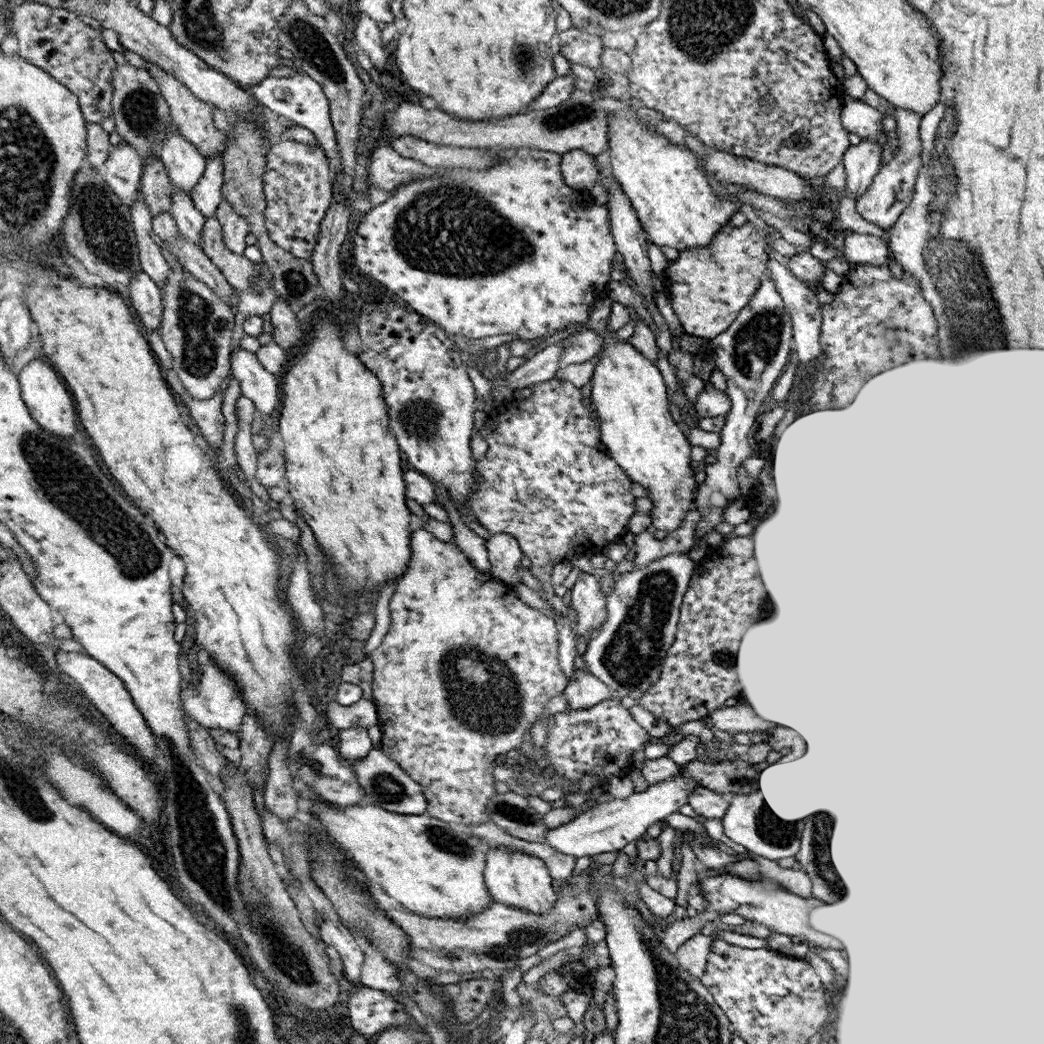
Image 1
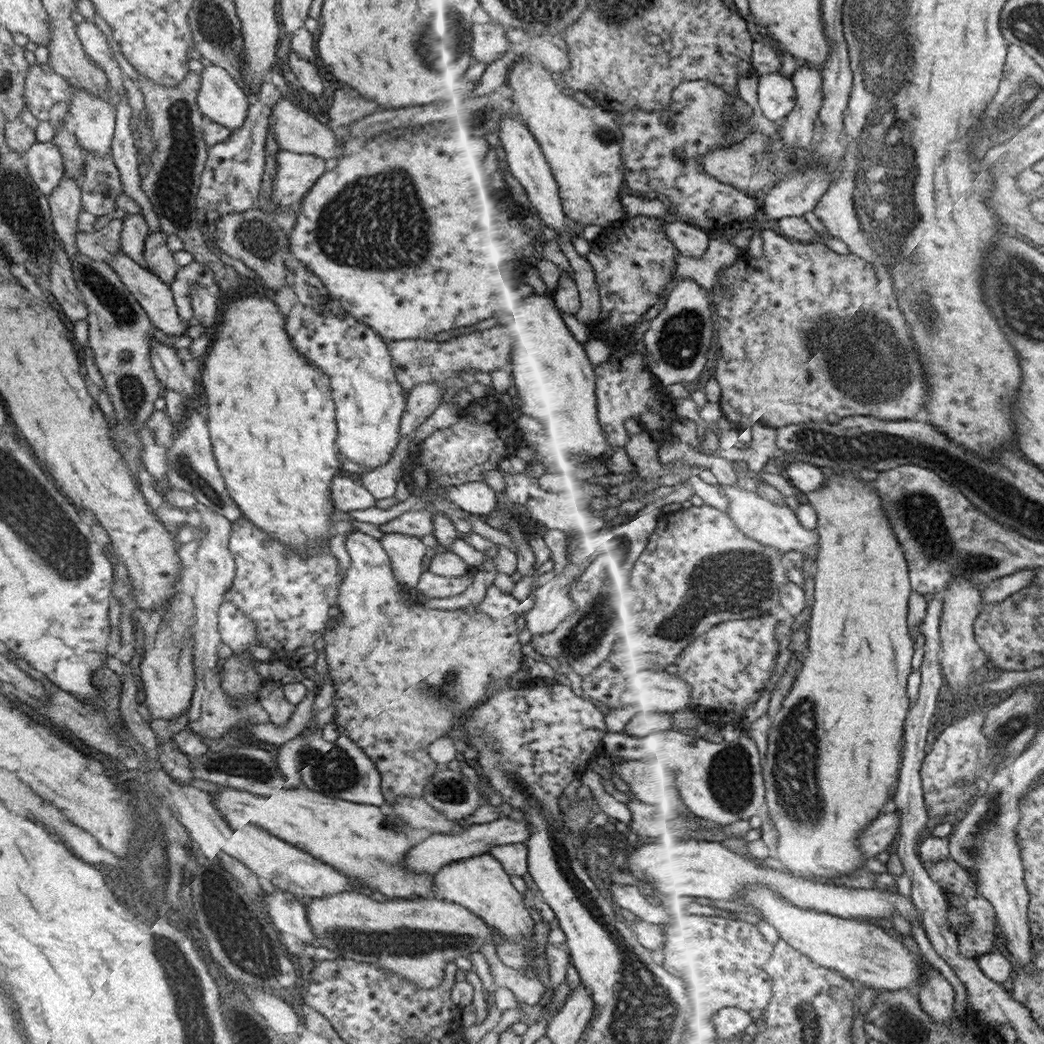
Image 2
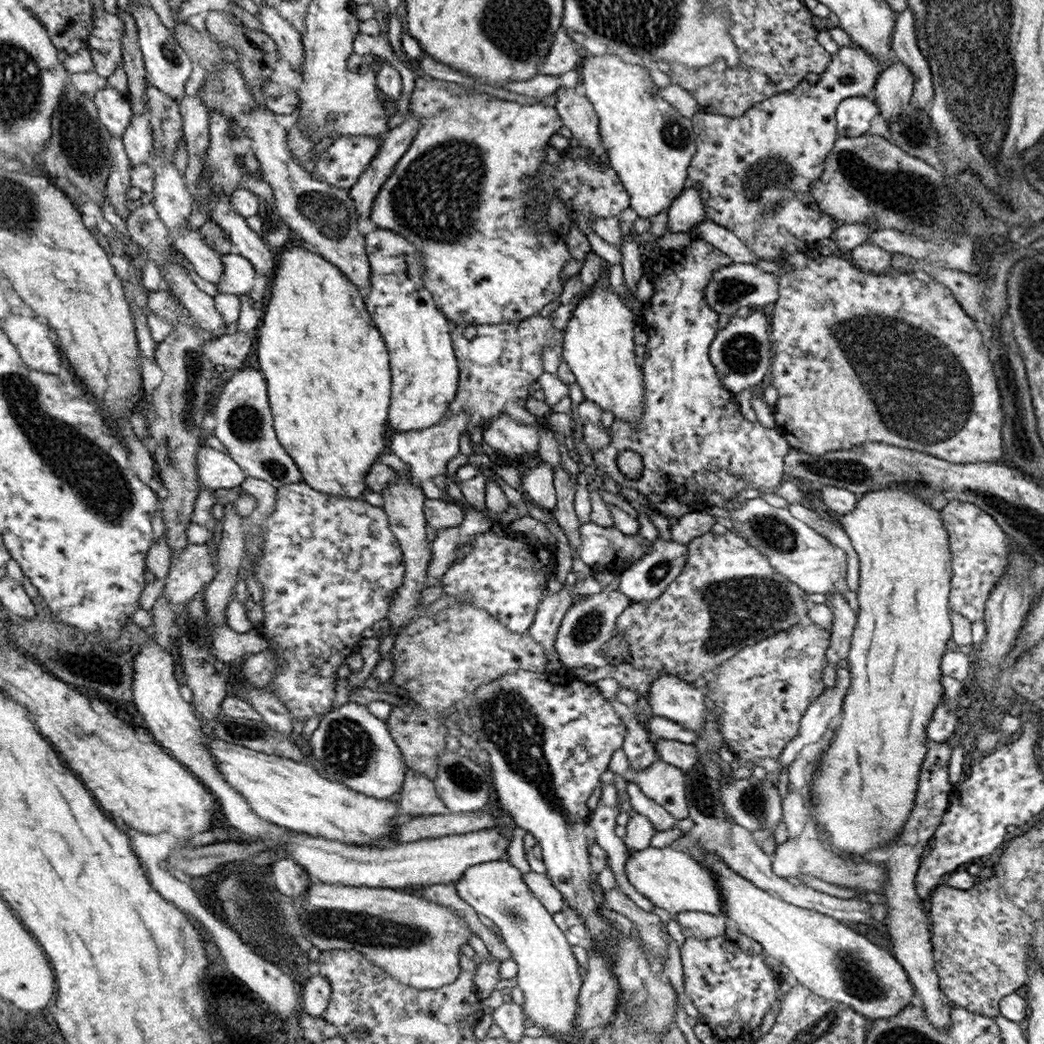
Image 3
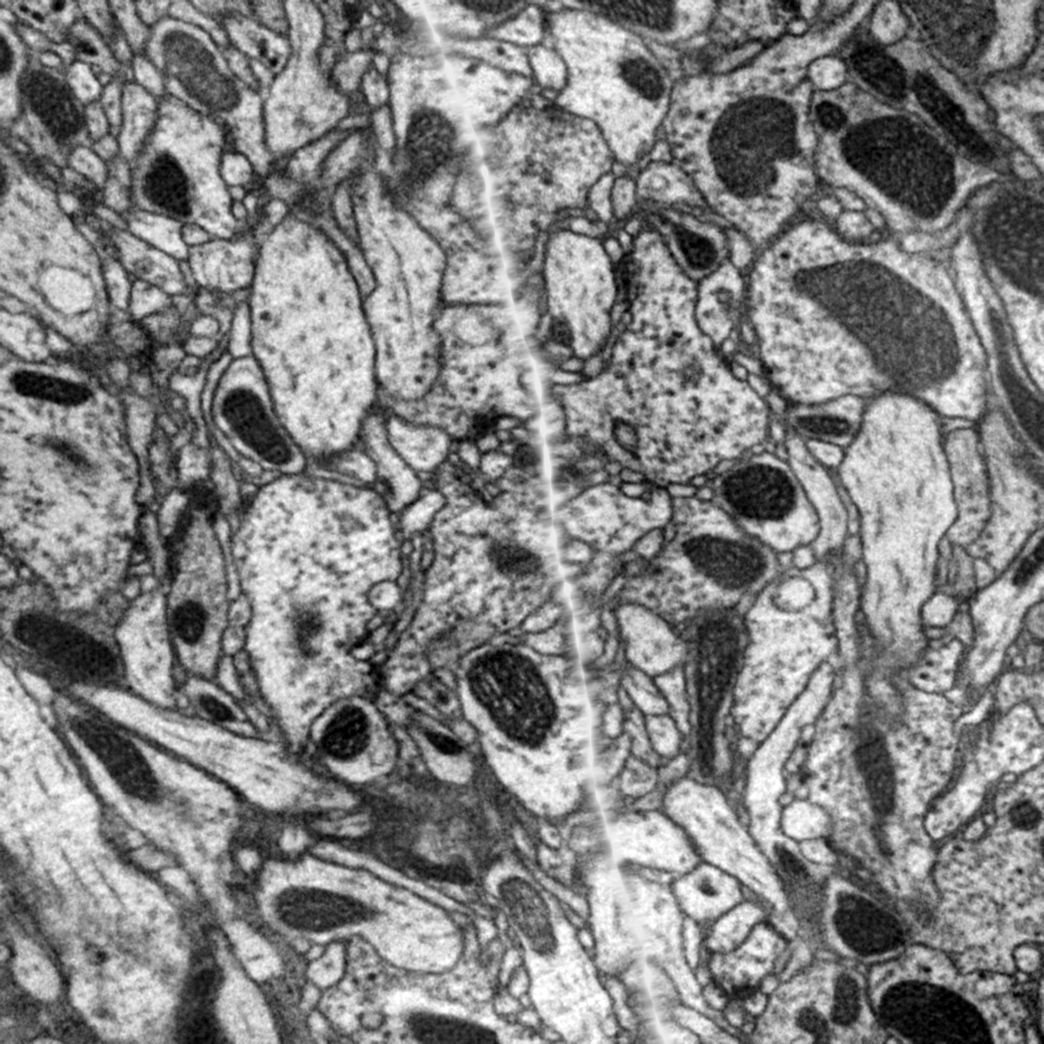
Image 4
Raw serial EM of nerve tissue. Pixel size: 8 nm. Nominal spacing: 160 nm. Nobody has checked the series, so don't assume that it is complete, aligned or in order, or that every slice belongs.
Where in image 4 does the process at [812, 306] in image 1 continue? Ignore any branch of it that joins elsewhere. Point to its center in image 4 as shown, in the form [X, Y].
[664, 182]

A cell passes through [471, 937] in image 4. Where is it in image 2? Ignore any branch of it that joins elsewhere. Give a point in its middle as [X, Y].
[373, 1011]

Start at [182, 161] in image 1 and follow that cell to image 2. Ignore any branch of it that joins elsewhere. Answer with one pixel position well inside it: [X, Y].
[93, 117]

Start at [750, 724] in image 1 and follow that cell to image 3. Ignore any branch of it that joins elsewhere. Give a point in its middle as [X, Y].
[671, 698]

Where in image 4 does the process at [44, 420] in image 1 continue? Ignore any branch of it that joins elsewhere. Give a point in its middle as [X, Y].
[21, 331]

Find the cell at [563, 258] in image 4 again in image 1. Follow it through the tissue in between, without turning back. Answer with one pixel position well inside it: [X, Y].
[628, 393]

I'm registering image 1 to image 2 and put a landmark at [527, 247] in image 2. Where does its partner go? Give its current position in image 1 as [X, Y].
[601, 260]

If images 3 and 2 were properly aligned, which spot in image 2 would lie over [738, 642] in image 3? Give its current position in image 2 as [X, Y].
[703, 618]

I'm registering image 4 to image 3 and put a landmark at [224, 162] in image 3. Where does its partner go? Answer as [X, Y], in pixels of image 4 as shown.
[208, 153]

